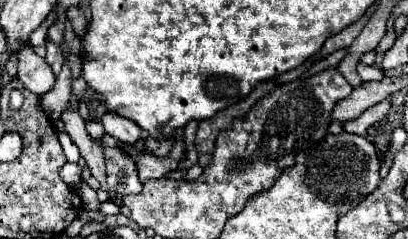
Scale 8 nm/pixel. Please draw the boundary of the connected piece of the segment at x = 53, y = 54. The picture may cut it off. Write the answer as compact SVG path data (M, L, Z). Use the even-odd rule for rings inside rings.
M47 40L47 56L45 56L45 60L47 60L47 64L51 66L51 70L61 70L61 64L59 64L57 58L63 60L63 54L59 54L59 52L61 52L59 46L55 46L55 44L51 44L51 42Z

